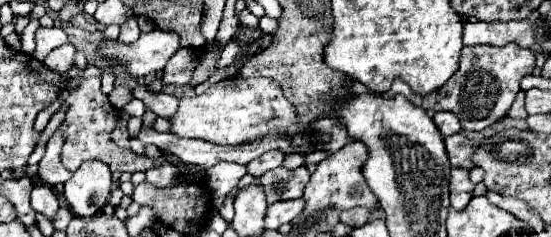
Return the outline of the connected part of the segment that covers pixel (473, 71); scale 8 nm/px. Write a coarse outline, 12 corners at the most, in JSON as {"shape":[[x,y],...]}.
{"shape":[[514,43],[466,45],[434,93],[396,93],[462,123],[506,117],[534,55]]}

